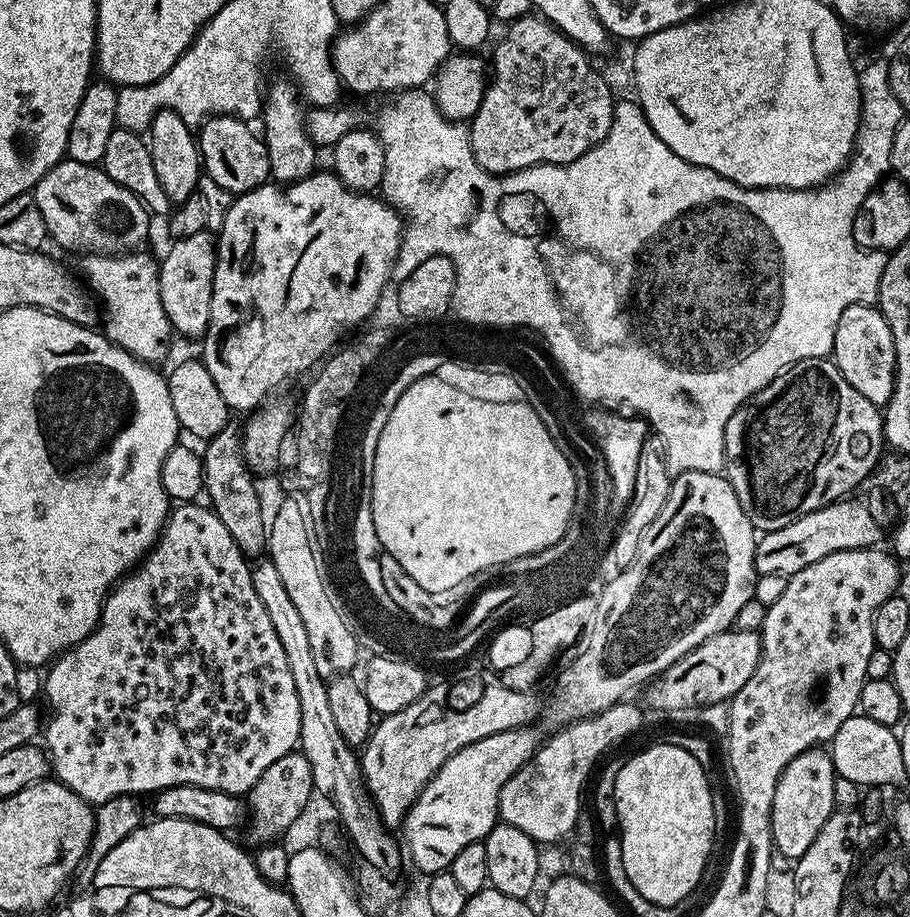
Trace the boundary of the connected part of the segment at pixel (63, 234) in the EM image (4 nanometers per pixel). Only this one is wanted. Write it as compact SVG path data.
M65 158L54 165L36 184L34 195L38 202L38 210L42 210L42 218L46 218L46 230L49 237L57 240L64 248L79 254L99 254L102 256L119 256L126 252L137 251L140 244L148 236L148 220L150 213L147 206L126 190L126 186L118 186L114 178L104 173L103 167L95 164L83 164Z

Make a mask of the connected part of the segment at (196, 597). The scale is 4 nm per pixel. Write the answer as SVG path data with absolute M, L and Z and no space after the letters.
M180 502L169 511L164 529L148 555L105 598L100 620L93 632L75 648L67 649L55 657L47 669L49 672L43 677L42 696L43 699L48 699L48 704L52 707L52 717L49 720L47 717L43 725L42 744L48 753L51 771L55 779L74 790L74 794L78 794L90 805L105 804L115 796L136 796L140 792L155 794L163 788L183 784L222 790L243 797L278 758L297 747L302 714L298 711L298 694L294 690L294 678L290 674L282 642L278 642L278 634L274 634L274 626L266 614L266 606L262 606L262 598L254 594L249 561L234 542L230 530L222 526L211 507L201 504Z

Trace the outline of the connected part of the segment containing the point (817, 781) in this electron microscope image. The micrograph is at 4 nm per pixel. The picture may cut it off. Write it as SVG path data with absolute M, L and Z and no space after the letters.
M823 747L808 748L798 758L782 770L782 778L778 778L778 786L774 790L774 806L772 807L772 843L775 851L780 852L794 862L806 854L810 842L822 830L822 822L830 818L836 808L834 802L834 782L837 772L829 753Z

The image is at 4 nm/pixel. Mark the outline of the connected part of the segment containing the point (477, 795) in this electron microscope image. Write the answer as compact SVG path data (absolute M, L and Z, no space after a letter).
M536 726L523 728L511 728L502 730L502 734L490 734L490 738L478 738L470 746L458 750L444 765L430 778L430 782L418 794L418 798L410 806L410 810L404 816L402 833L406 852L412 855L412 860L424 871L424 874L442 872L451 869L454 858L458 853L471 844L483 842L490 834L492 827L498 822L500 815L500 791L502 786L514 775L519 768L532 759L532 755L539 750L542 743L542 735Z

